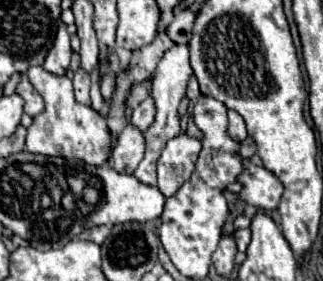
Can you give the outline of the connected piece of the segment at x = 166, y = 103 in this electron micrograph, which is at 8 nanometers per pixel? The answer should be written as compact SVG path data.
M174 45L170 47L164 57L160 59L156 71L152 73L152 97L156 101L156 121L150 125L150 129L144 133L146 135L146 155L140 161L138 169L134 171L134 177L144 183L144 185L156 185L156 161L162 153L162 149L166 147L166 143L180 135L180 119L178 119L178 105L182 101L182 97L186 95L186 87L188 81L192 77L192 67L190 67L190 51L188 45Z

